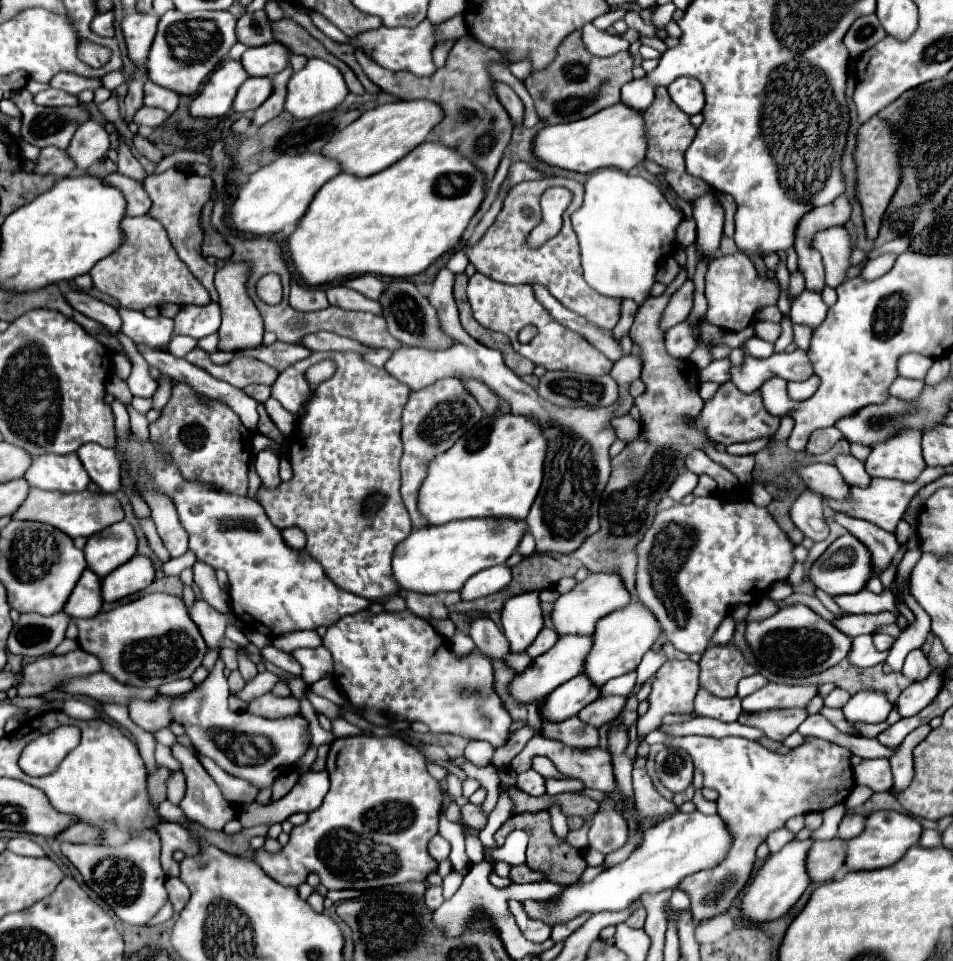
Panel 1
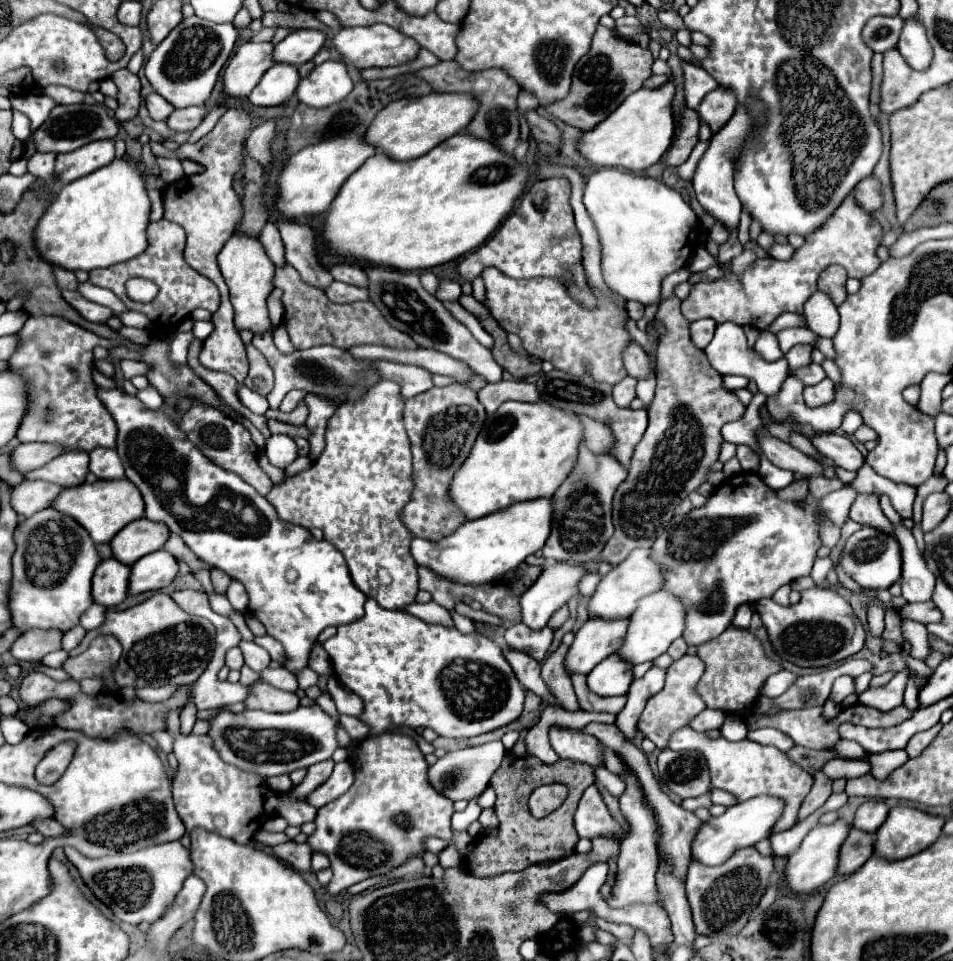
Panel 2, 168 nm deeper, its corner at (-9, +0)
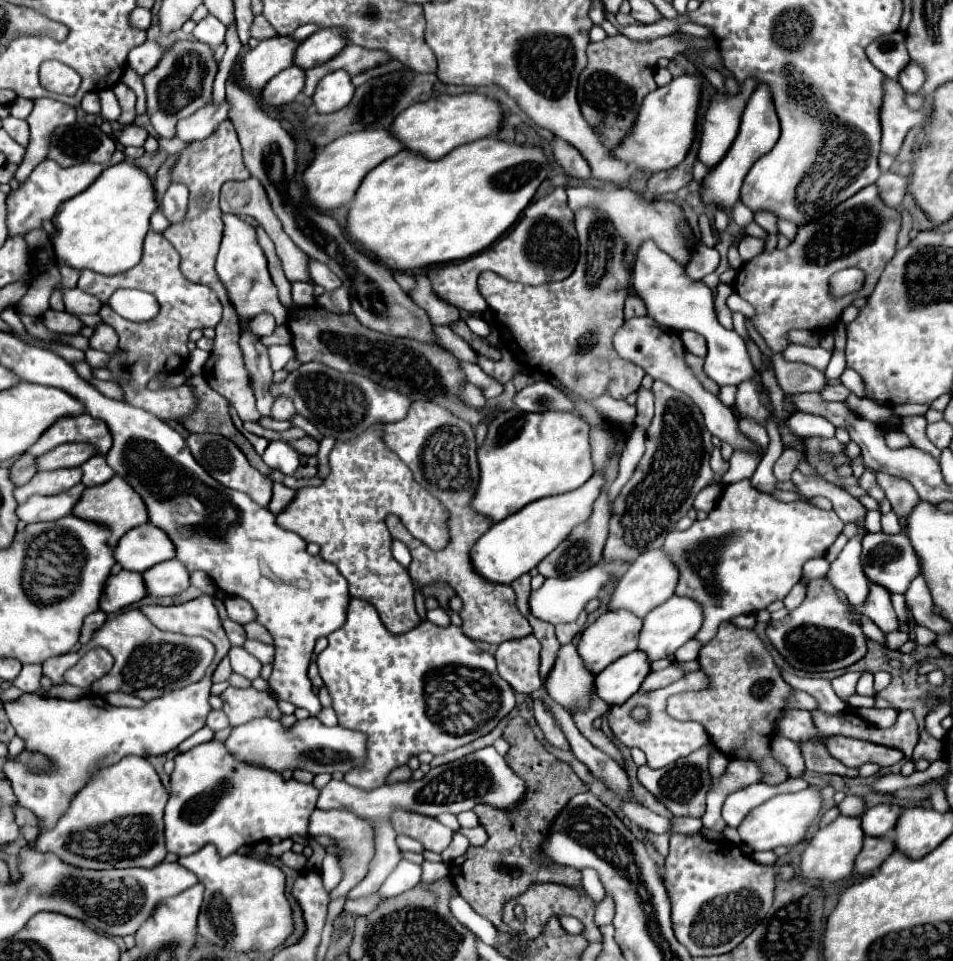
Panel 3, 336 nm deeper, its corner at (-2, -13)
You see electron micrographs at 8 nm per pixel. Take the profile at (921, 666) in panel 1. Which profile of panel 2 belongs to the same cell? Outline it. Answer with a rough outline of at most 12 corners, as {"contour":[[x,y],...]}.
{"contour":[[902,618],[904,638],[912,656],[924,660],[930,652],[926,626]]}

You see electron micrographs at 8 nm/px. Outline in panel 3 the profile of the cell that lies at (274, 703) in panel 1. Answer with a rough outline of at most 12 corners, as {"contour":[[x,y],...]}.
{"contour":[[227,687],[221,693],[231,727],[283,717],[269,693]]}

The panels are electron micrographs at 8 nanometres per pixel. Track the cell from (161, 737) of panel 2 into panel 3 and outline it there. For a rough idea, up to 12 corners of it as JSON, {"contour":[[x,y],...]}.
{"contour":[[209,727],[199,729],[177,747],[177,753],[189,751],[199,743],[213,739]]}

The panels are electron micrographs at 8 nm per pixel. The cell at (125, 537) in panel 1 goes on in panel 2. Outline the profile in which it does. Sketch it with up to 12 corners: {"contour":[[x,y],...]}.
{"contour":[[140,518],[110,546],[116,560],[134,564],[164,548],[166,524]]}

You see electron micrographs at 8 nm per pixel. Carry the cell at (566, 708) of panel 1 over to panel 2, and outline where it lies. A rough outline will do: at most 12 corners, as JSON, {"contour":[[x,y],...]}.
{"contour":[[610,654],[588,674],[598,696],[624,696],[634,680],[620,654]]}

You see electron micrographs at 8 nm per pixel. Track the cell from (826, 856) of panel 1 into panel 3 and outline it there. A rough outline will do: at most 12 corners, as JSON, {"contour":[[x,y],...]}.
{"contour":[[865,837],[855,875],[871,875],[893,853],[887,837]]}

